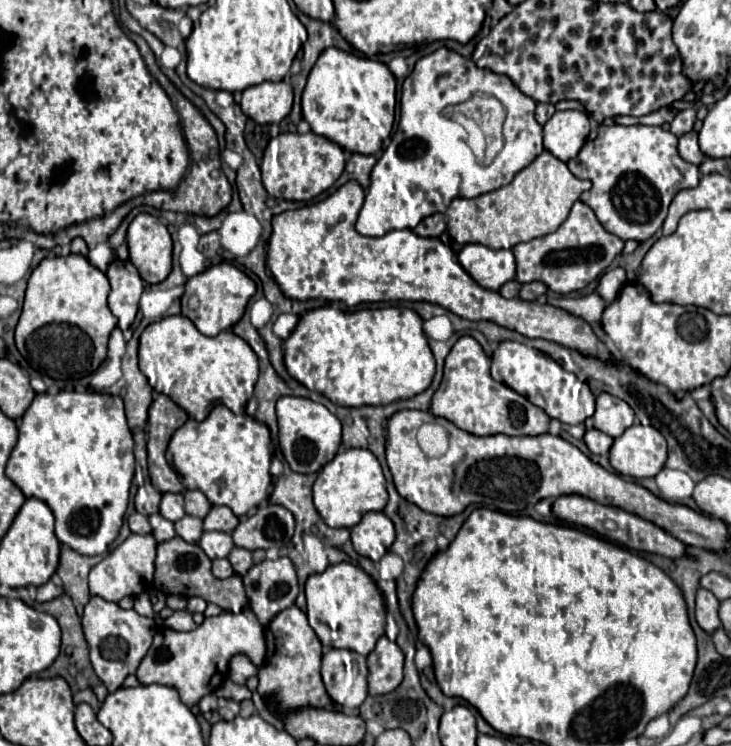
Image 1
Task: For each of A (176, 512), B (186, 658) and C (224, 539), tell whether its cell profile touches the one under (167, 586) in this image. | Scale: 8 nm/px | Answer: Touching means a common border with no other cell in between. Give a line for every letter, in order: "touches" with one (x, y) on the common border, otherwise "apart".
A: apart
B: touches (235, 612)
C: touches (204, 551)

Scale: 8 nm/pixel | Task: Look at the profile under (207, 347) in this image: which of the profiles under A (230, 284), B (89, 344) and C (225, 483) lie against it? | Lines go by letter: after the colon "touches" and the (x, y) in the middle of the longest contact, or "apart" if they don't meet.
A: touches (199, 330)
B: apart
C: touches (212, 409)

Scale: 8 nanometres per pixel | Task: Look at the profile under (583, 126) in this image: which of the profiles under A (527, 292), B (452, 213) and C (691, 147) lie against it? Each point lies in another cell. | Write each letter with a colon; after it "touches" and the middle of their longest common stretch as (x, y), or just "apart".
A: apart
B: touches (555, 156)
C: apart

